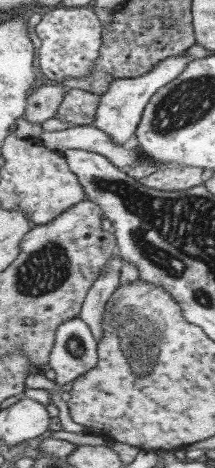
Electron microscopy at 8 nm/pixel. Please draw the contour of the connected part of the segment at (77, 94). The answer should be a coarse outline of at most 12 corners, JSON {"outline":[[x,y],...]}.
{"outline":[[68,89],[54,116],[70,126],[94,121],[100,94]]}

